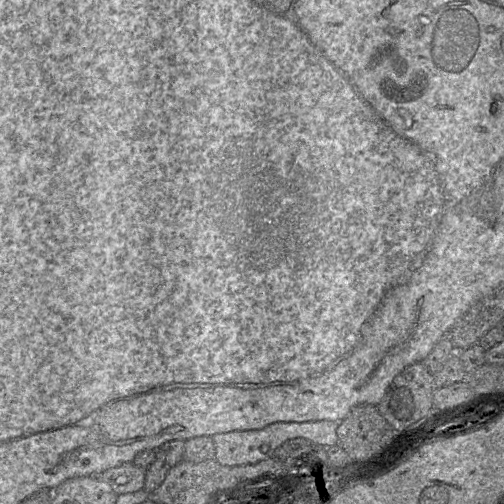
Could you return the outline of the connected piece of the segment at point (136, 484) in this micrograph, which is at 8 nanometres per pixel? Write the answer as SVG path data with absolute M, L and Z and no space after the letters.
M126 462L103 471L97 477L108 484L113 491L119 494L135 492L144 487L146 468Z

